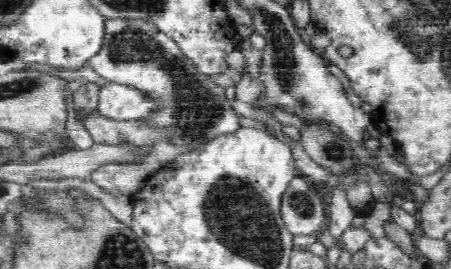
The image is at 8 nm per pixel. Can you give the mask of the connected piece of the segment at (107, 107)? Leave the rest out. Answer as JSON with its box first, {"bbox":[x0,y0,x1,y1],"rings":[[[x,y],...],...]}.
{"bbox":[96,82,155,121],"rings":[[[109,82],[99,89],[96,110],[103,117],[117,121],[137,120],[155,108],[150,99],[131,86]]]}

